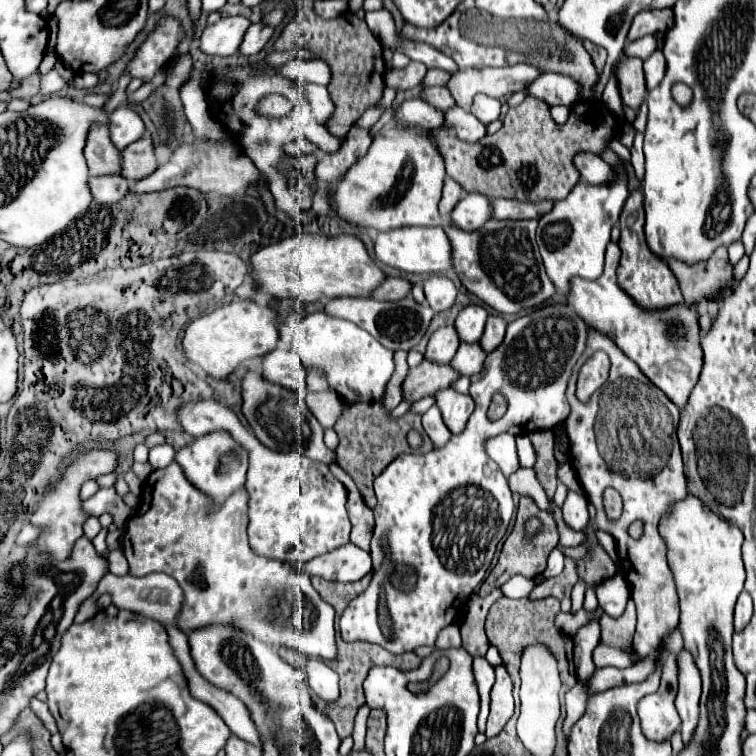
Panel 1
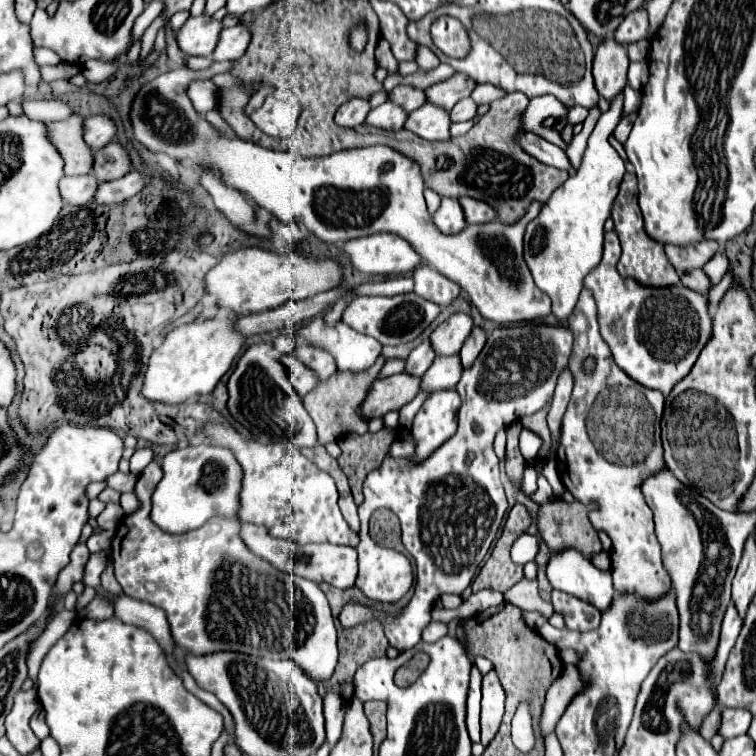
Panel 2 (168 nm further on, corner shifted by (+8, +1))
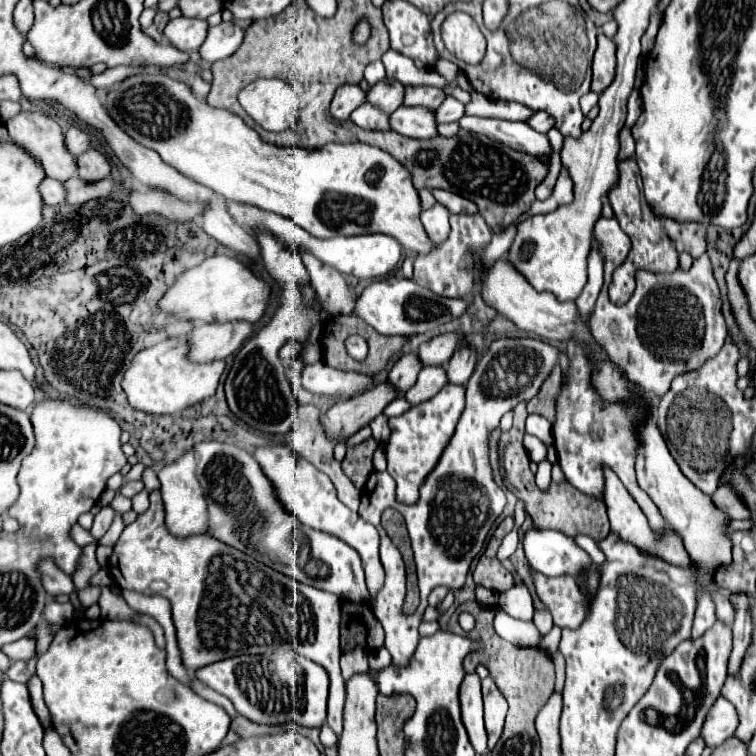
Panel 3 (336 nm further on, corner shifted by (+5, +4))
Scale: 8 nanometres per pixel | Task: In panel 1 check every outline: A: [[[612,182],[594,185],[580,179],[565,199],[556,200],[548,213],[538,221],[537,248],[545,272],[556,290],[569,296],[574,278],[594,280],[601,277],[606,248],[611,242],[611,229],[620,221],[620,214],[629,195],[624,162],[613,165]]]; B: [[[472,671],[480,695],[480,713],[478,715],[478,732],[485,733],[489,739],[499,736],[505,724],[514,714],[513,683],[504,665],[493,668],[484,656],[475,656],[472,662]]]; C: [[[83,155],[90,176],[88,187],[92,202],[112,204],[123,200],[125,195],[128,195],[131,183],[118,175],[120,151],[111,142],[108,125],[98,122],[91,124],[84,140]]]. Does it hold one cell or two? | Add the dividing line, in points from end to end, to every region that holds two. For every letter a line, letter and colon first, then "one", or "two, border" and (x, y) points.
A: one
B: two, border (494, 668), (494, 680), (489, 692), (489, 712), (485, 721), (485, 732)
C: two, border (117, 174), (110, 173), (90, 176)

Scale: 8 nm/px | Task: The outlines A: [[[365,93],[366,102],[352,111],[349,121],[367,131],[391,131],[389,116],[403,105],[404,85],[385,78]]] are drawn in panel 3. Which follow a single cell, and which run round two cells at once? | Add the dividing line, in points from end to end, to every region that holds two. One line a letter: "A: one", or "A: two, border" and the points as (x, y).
A: two, border (366, 102), (373, 104), (379, 110), (389, 115)

